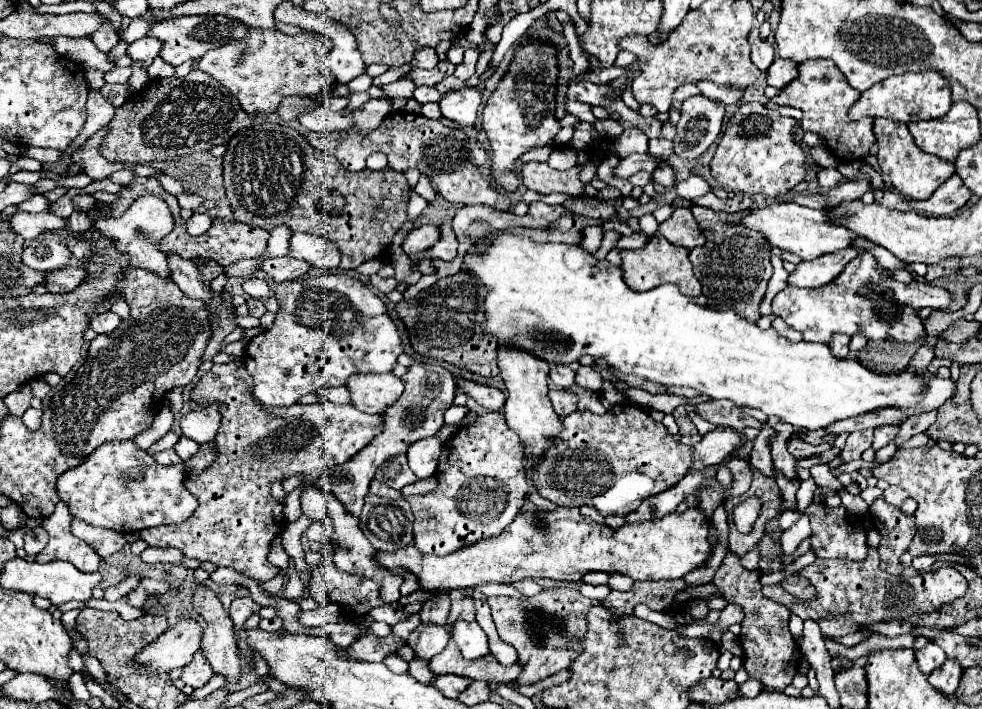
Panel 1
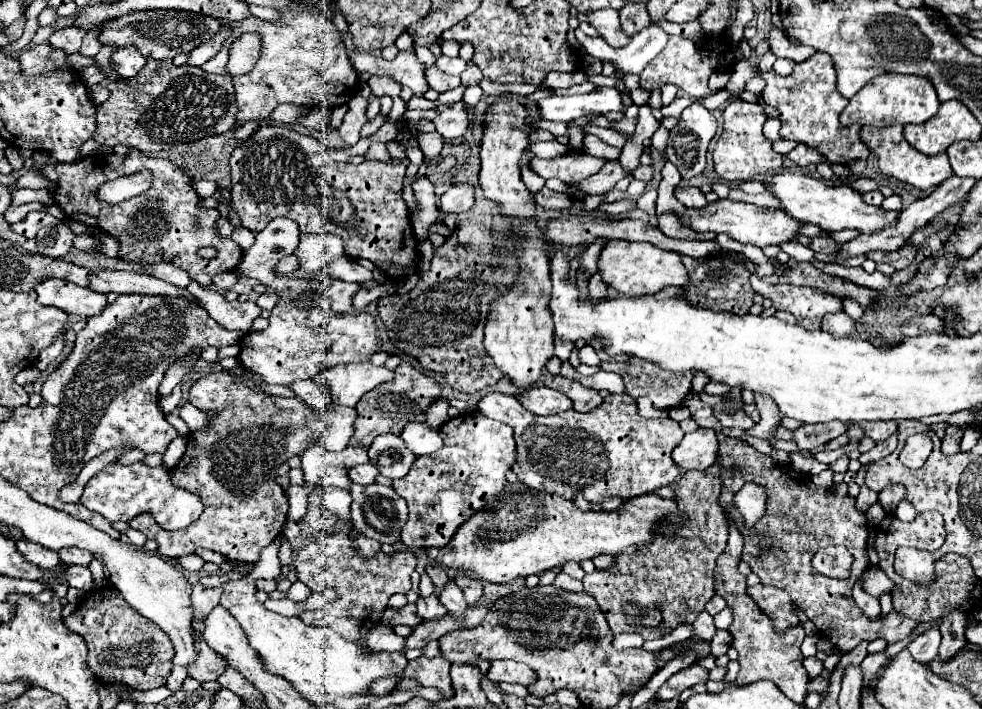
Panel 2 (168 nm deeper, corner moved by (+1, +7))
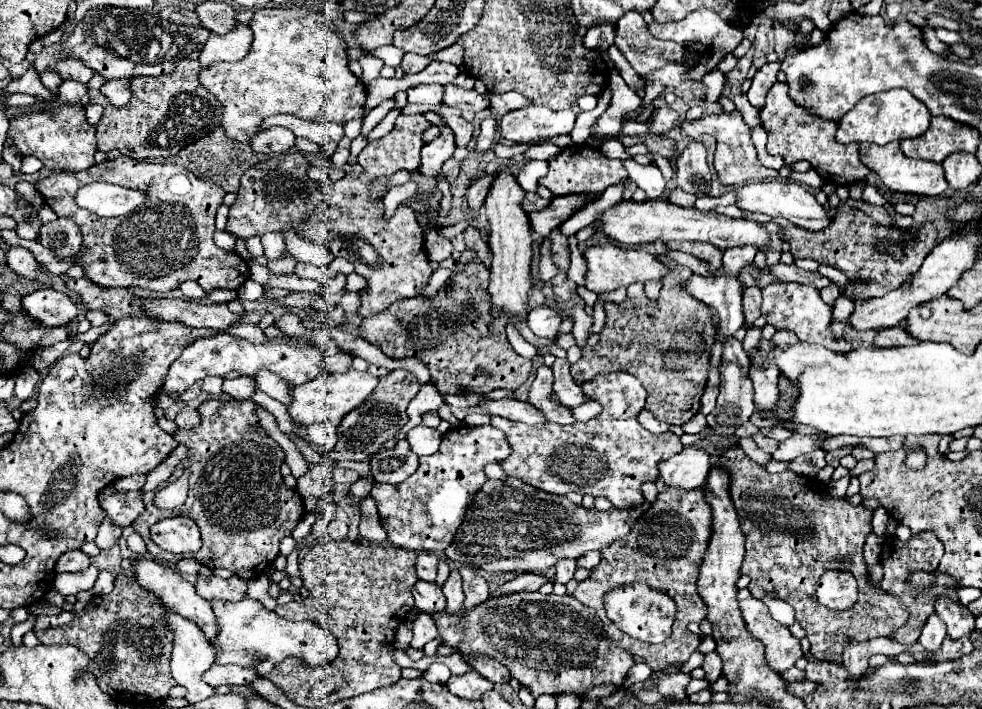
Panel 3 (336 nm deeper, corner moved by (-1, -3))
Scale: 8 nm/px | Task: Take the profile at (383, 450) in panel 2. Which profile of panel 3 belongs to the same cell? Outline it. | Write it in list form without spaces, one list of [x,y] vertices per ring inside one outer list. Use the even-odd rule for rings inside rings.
[[[399,440],[395,448],[375,454],[371,460],[371,472],[375,482],[385,484],[399,484],[407,480],[417,470],[417,466],[419,458],[413,456],[407,440]]]

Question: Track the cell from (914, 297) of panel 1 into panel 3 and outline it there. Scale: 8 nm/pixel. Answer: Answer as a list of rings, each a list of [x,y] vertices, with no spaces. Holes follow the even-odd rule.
[[[783,262],[771,266],[773,274],[777,274],[777,278],[785,280],[785,282],[799,282],[799,284],[813,284],[815,288],[825,288],[825,286],[831,286],[833,282],[825,276],[821,276],[819,272],[807,272],[807,270],[801,270],[797,268],[795,264],[793,266],[787,266]]]

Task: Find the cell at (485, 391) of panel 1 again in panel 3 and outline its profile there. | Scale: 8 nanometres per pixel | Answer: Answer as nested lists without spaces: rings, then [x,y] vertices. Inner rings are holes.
[[[611,372],[611,374],[597,374],[593,380],[583,384],[583,392],[599,400],[603,404],[603,412],[595,416],[589,422],[575,422],[569,426],[545,422],[541,426],[527,426],[521,422],[511,422],[499,416],[491,416],[491,424],[505,432],[507,442],[511,444],[511,456],[501,462],[501,468],[507,472],[507,476],[525,480],[527,484],[533,484],[535,488],[541,488],[549,494],[591,494],[593,498],[607,498],[617,508],[635,508],[645,502],[641,486],[645,482],[657,482],[657,466],[661,460],[673,458],[677,452],[683,450],[683,444],[677,434],[665,432],[665,434],[651,434],[647,432],[639,422],[637,414],[645,407],[645,388],[641,382],[627,374],[627,372]]]

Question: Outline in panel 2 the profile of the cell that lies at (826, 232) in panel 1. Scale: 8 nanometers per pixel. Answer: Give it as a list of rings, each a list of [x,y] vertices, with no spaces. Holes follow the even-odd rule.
[[[717,200],[703,208],[687,208],[685,214],[679,214],[679,220],[683,226],[687,226],[695,232],[715,232],[715,234],[725,232],[739,242],[749,242],[759,248],[793,240],[793,236],[797,236],[797,232],[799,232],[799,226],[803,224],[803,222],[795,222],[785,210],[759,208],[753,204],[731,202],[731,200]]]

